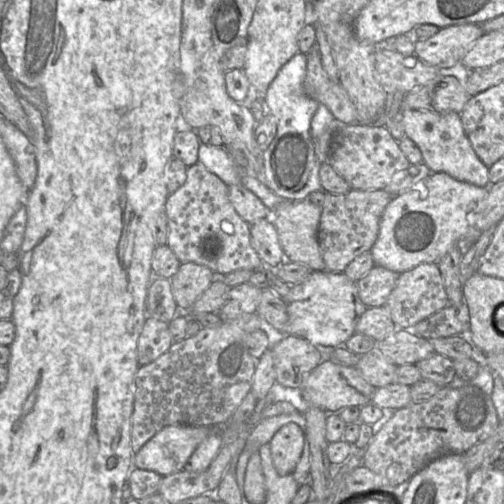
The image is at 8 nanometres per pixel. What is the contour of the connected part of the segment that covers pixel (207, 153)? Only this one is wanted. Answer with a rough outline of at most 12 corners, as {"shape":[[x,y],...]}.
{"shape":[[199,144],[198,163],[227,186],[241,182],[222,147]]}

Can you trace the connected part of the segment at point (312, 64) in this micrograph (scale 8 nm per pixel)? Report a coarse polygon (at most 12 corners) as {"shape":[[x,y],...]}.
{"shape":[[316,43],[307,54],[306,94],[344,125],[360,124],[340,83],[323,69]]}

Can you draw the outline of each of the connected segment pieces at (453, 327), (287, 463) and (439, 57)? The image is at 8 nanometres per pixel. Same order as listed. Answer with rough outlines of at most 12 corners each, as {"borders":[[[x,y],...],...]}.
{"borders":[[[465,302],[449,304],[411,330],[426,339],[467,335]],[[290,422],[270,441],[280,476],[291,474],[304,449],[305,431]],[[478,23],[447,26],[416,41],[414,54],[453,72],[484,34]]]}

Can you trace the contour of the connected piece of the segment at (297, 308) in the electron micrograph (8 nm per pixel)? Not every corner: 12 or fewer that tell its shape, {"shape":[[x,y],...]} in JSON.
{"shape":[[312,271],[282,297],[283,335],[344,347],[361,313],[356,282]]}

